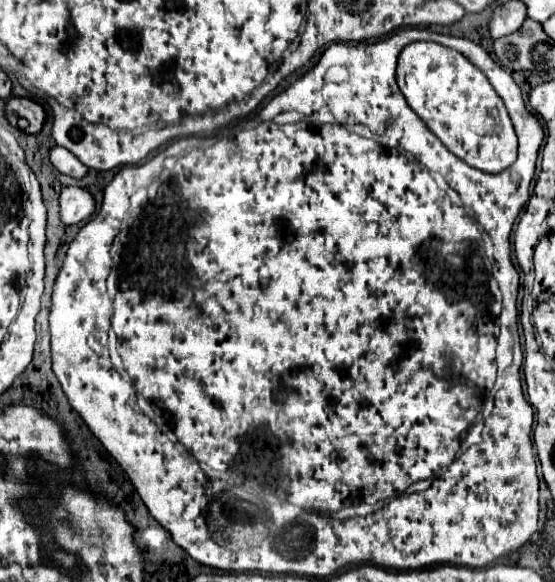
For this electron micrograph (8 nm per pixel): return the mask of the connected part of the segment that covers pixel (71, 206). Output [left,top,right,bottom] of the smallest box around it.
[59,186,95,226]

